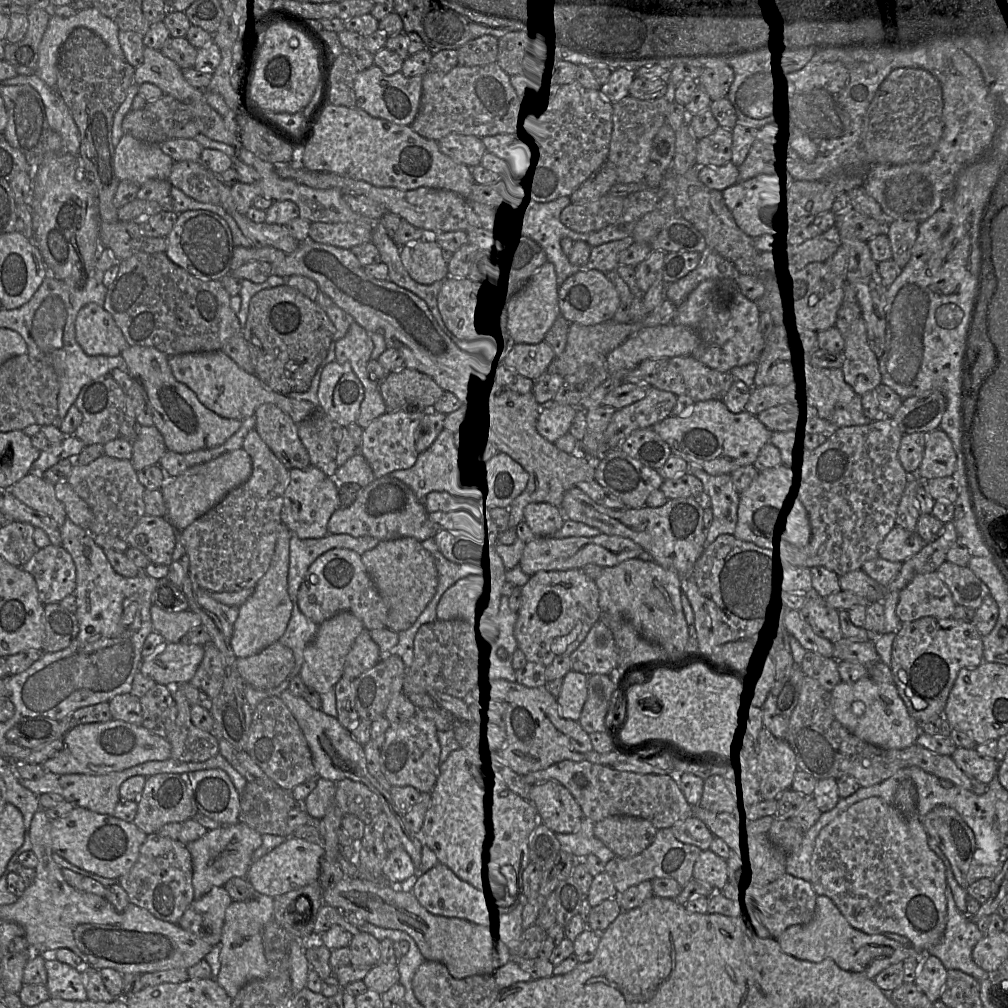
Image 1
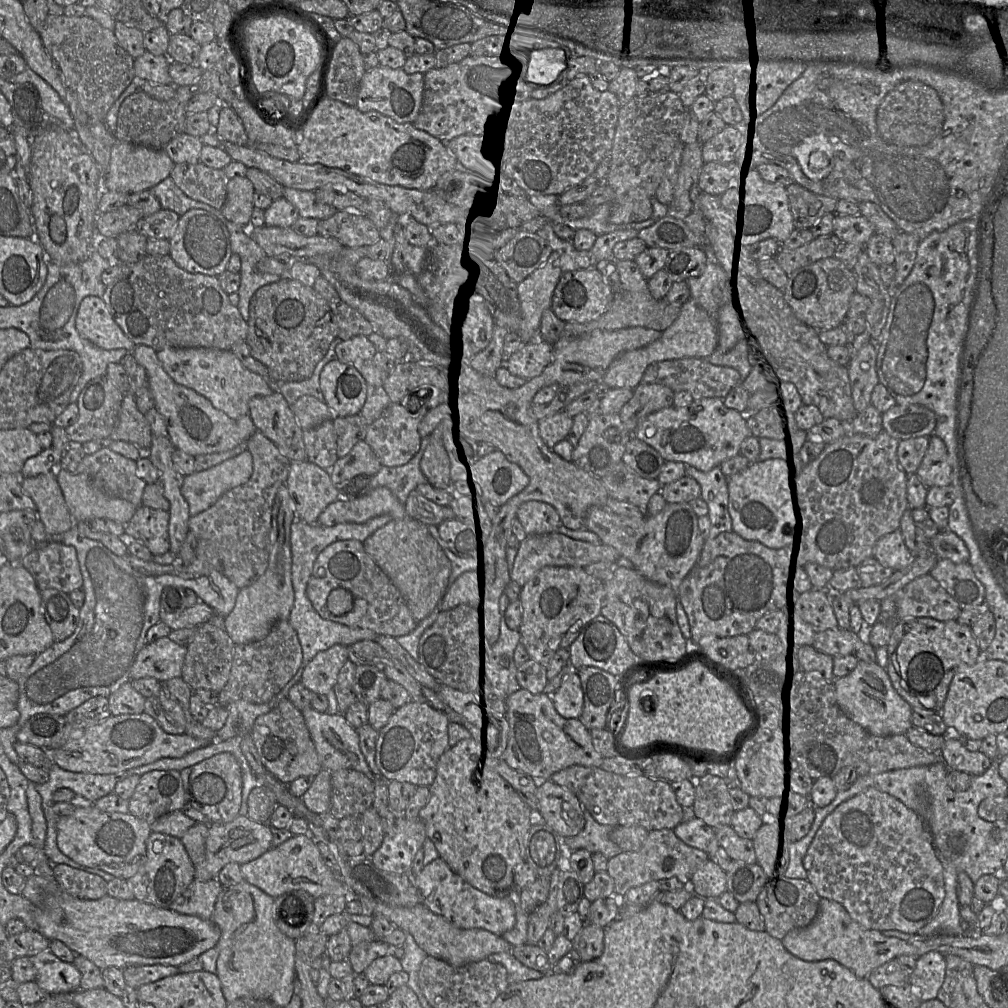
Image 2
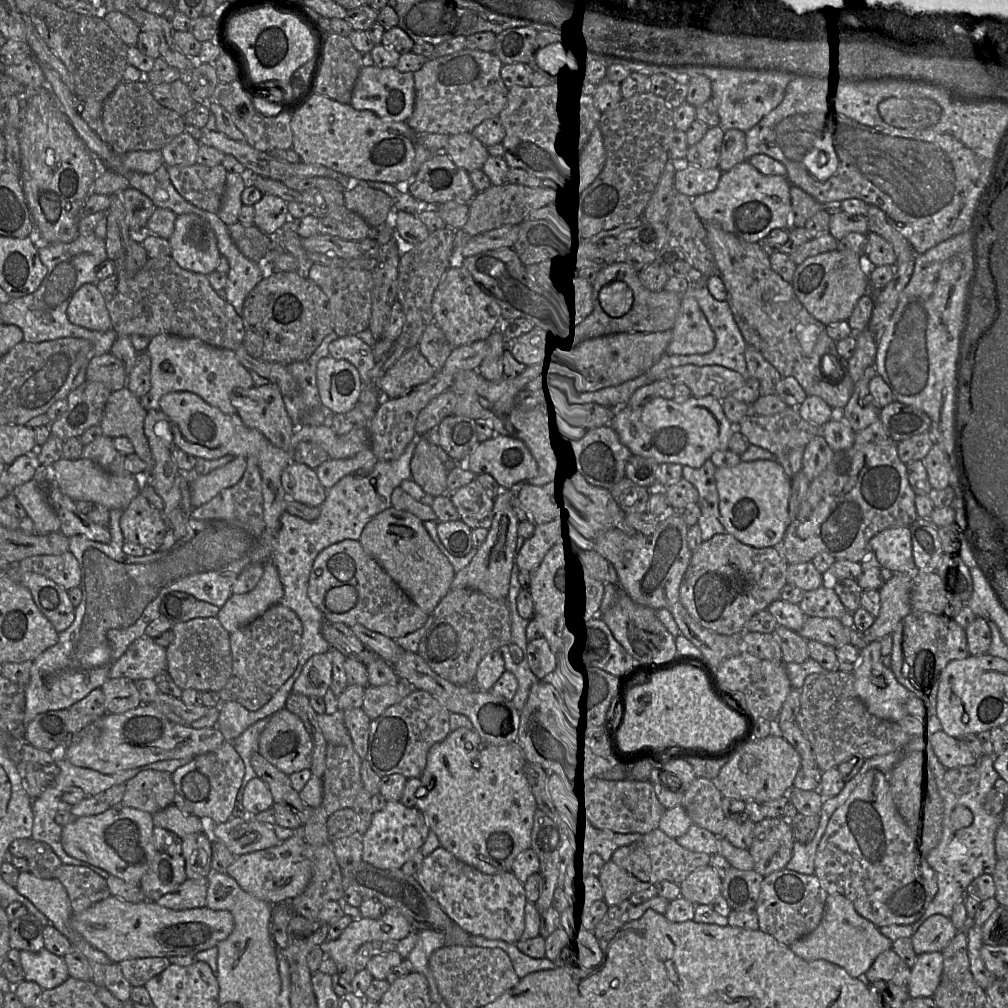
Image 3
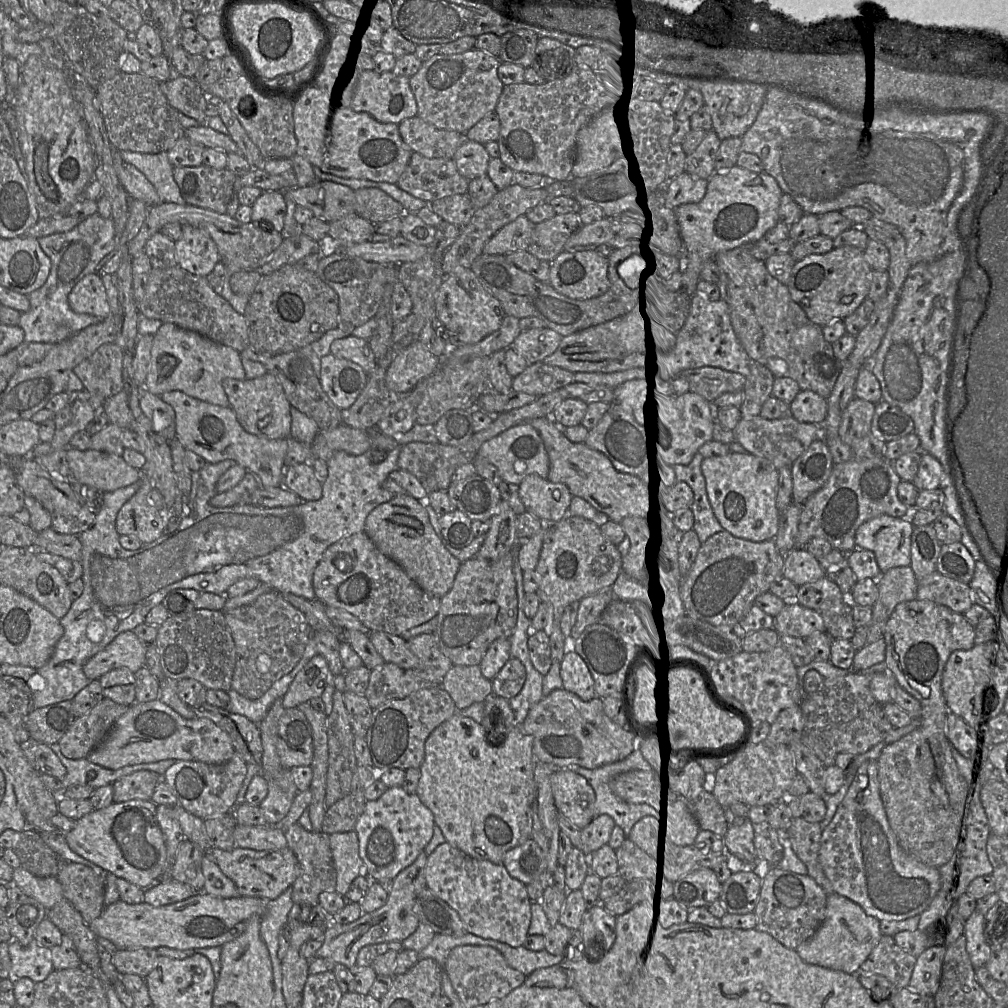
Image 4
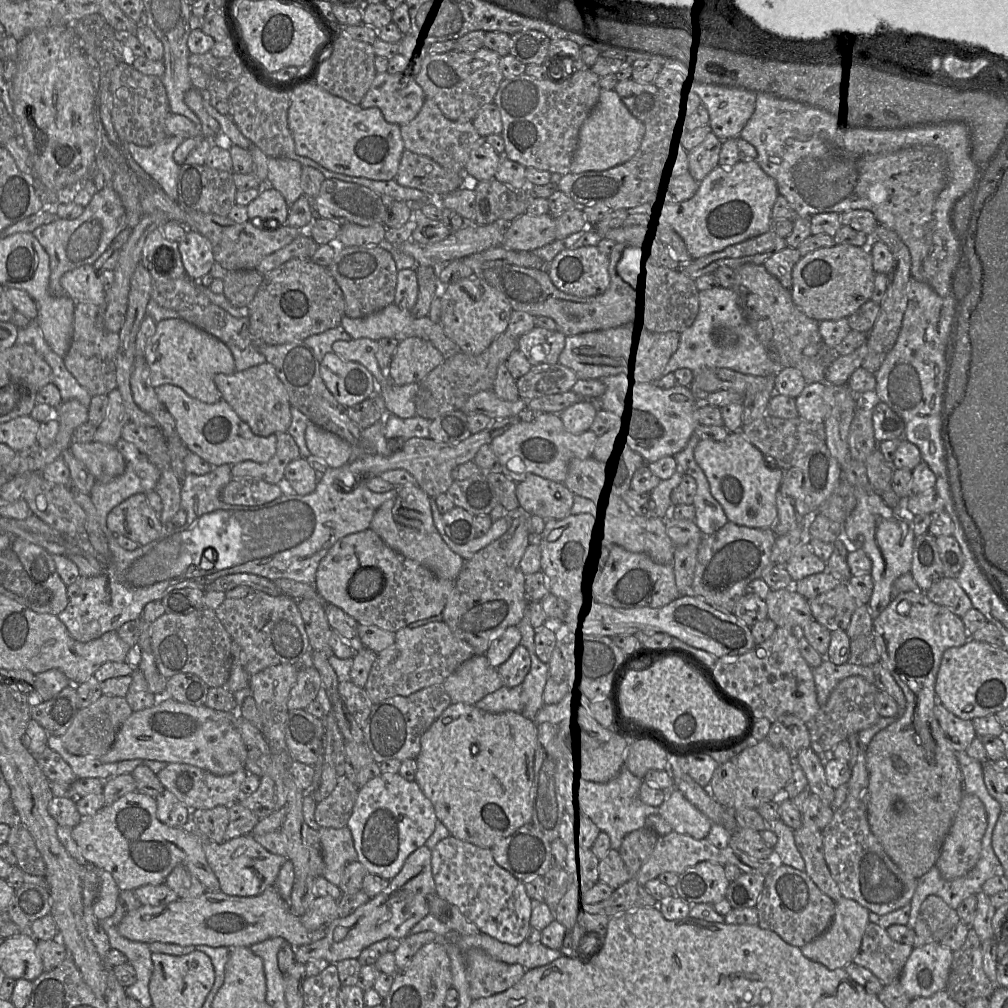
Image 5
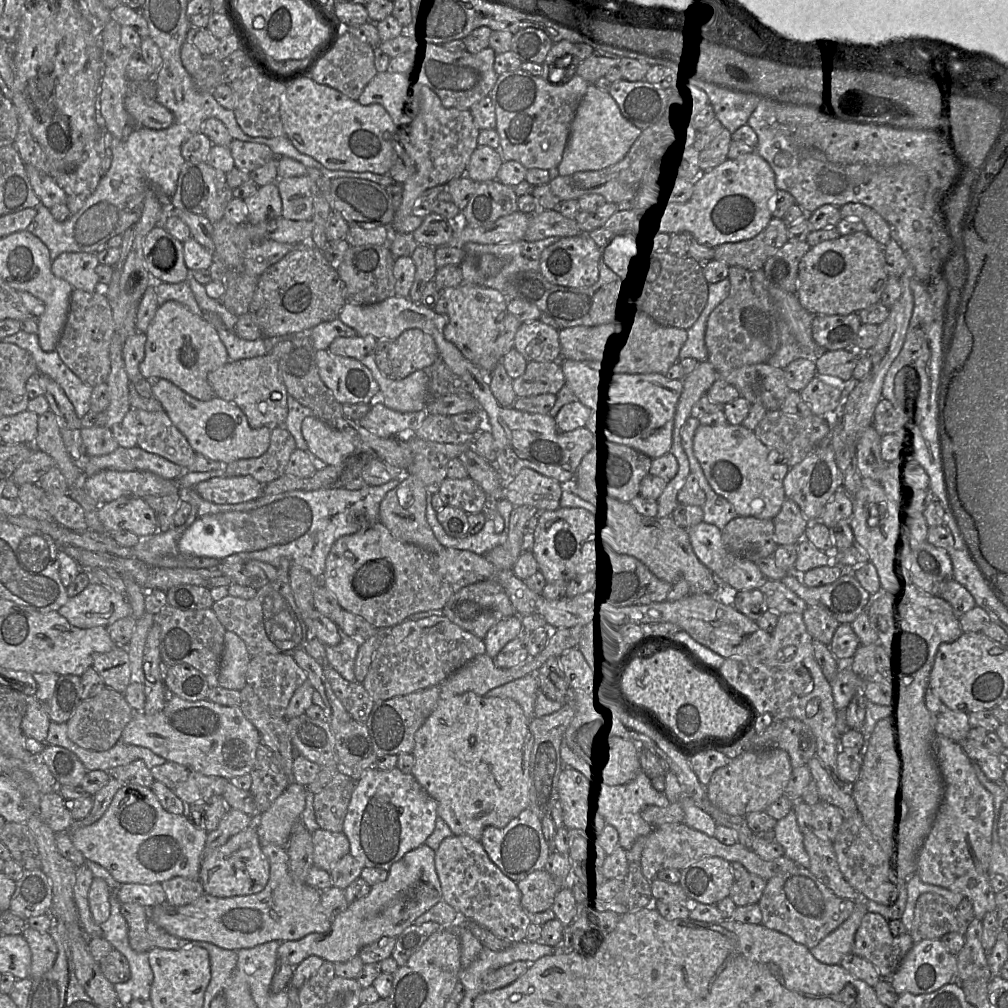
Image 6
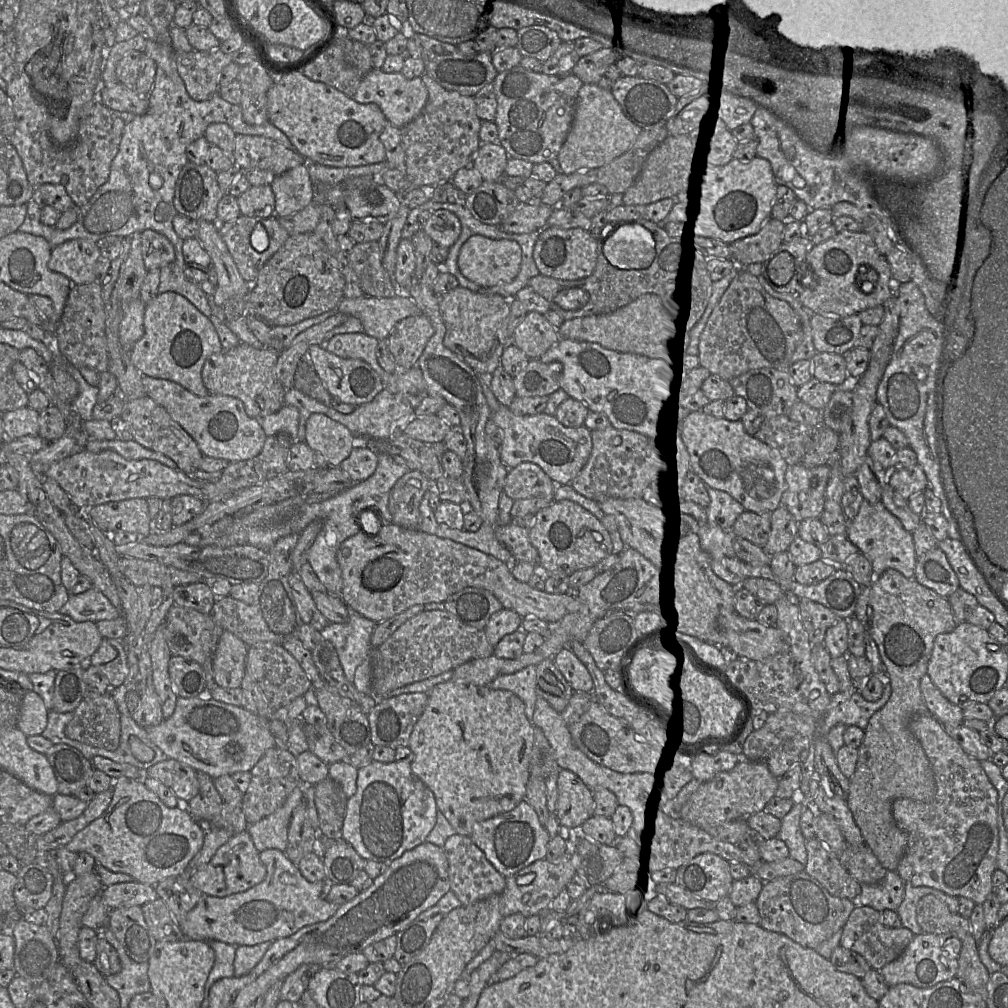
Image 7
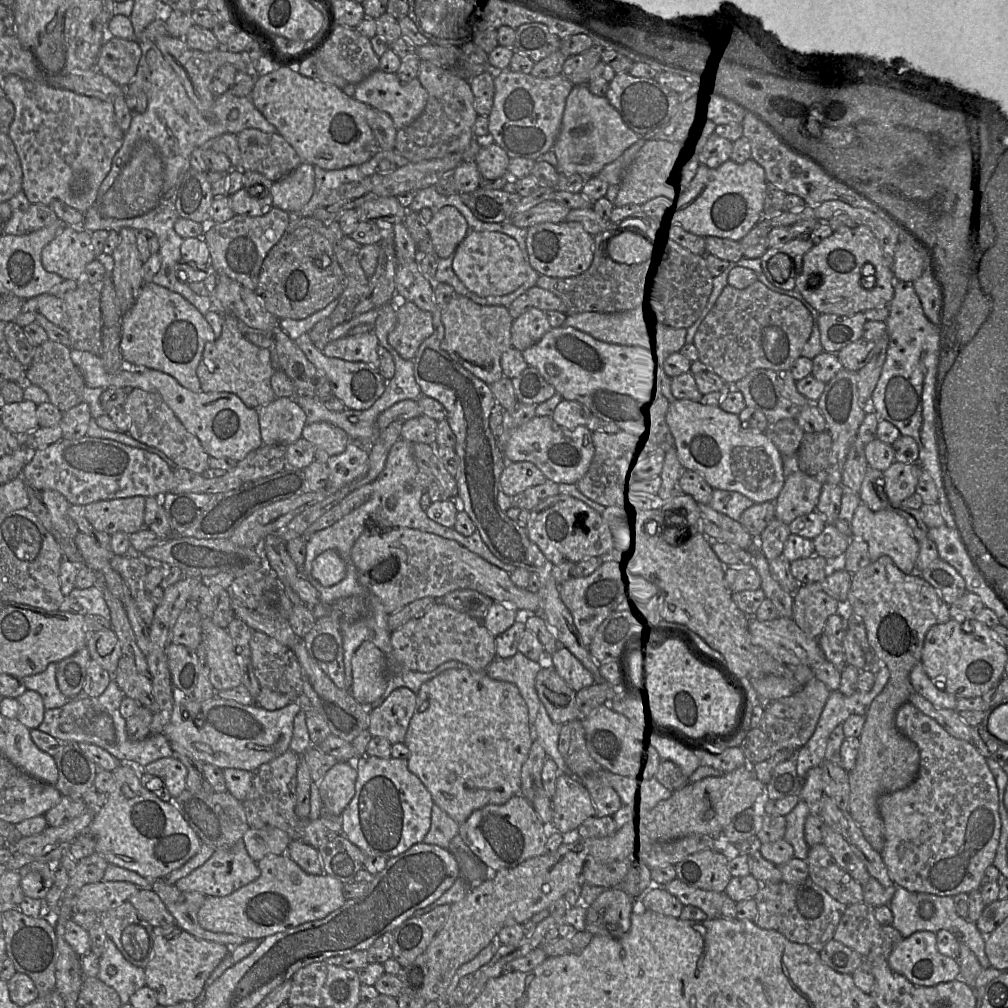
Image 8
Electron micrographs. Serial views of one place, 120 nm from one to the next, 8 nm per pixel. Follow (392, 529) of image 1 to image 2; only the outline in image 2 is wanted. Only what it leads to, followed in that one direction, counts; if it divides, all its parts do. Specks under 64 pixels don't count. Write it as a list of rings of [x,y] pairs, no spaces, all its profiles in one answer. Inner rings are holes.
[[[386,487],[368,489],[357,498],[341,498],[320,514],[318,524],[331,527],[341,523],[365,523],[375,517],[408,517],[404,504]]]

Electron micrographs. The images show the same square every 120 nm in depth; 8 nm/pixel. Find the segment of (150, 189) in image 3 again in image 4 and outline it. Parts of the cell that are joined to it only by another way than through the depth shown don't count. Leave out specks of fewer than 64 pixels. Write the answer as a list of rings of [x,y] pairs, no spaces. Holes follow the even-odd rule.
[[[120,151],[122,159],[137,168],[145,175],[148,181],[154,186],[161,203],[176,203],[185,205],[185,201],[180,194],[179,187],[173,177],[174,166],[169,162],[167,151],[157,154],[139,153],[132,151]]]

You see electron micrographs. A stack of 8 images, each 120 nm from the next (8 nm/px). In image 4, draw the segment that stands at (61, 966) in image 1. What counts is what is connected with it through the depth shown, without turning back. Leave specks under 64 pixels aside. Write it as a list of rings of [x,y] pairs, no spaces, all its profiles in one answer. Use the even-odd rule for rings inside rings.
[[[11,941],[9,943],[11,978],[29,978],[35,983],[44,981],[54,971],[50,949],[36,941],[29,945]]]

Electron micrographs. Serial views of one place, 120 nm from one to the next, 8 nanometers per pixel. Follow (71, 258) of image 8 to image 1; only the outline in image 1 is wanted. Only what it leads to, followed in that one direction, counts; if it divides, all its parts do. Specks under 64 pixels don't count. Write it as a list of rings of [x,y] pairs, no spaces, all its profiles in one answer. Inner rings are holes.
[[[100,305],[82,307],[75,321],[76,341],[90,356],[118,356],[127,342],[111,315]]]

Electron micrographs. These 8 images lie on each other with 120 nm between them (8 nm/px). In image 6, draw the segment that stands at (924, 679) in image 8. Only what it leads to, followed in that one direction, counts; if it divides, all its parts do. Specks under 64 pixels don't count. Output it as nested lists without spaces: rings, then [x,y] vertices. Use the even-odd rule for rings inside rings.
[[[930,688],[926,692],[925,702],[926,707],[933,715],[936,734],[957,743],[967,739],[971,728],[969,714],[951,710],[940,701]]]

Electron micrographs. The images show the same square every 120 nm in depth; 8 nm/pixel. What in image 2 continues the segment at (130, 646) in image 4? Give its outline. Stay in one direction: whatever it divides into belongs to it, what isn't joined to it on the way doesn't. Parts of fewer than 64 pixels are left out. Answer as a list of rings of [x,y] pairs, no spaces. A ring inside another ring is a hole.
[[[168,637],[146,644],[130,668],[130,679],[155,678],[160,683],[180,677],[187,648]]]

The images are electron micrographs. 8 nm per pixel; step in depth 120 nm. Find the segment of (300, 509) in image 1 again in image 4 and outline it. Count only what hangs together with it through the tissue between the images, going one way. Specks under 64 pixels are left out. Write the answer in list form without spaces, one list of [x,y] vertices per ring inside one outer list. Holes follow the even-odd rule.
[[[301,463],[285,469],[282,485],[302,501],[317,501],[322,497],[322,483],[310,463]]]

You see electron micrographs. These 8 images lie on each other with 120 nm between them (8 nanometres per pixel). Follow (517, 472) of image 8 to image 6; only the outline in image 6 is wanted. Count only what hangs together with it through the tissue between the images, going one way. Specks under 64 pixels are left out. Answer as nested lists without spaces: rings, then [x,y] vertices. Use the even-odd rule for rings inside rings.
[[[530,468],[506,480],[505,499],[515,506],[529,505],[540,512],[560,508],[562,483]]]

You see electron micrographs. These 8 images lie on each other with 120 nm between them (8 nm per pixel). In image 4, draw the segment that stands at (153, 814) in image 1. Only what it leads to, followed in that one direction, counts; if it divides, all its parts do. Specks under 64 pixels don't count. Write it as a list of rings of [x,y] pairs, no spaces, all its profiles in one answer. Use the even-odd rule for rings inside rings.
[[[137,771],[117,779],[113,784],[113,802],[129,800],[151,800],[163,776],[152,771]]]

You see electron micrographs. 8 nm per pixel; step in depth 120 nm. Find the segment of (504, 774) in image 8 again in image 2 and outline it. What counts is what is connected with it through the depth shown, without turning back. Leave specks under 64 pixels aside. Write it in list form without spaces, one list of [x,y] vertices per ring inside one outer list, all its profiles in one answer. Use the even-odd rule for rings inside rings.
[[[471,736],[462,739],[456,745],[449,747],[439,758],[436,766],[436,776],[433,783],[429,786],[429,798],[427,804],[419,811],[418,819],[424,824],[427,837],[435,845],[439,857],[441,857],[450,868],[461,876],[466,882],[476,889],[496,897],[507,896],[515,887],[514,879],[516,869],[525,861],[525,840],[531,826],[535,823],[538,811],[532,810],[531,803],[524,794],[519,792],[497,771],[494,756],[489,753],[480,739]]]

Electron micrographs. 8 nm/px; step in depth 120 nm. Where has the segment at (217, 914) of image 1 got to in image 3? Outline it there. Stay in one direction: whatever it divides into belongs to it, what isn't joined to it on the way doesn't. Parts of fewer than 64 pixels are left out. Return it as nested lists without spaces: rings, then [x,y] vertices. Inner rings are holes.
[[[207,878],[186,879],[175,890],[163,895],[156,903],[172,910],[186,910],[206,906]]]

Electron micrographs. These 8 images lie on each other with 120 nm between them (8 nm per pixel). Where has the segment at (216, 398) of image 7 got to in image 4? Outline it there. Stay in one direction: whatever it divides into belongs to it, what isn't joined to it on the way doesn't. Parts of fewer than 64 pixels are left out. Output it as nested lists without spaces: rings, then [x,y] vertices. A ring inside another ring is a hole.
[[[179,390],[165,392],[160,397],[174,409],[176,438],[186,449],[192,450],[209,463],[217,463],[226,459],[237,463],[219,478],[216,484],[217,494],[235,487],[245,477],[247,471],[255,474],[260,486],[278,487],[282,485],[287,439],[271,440],[247,432],[230,406],[214,405]]]

